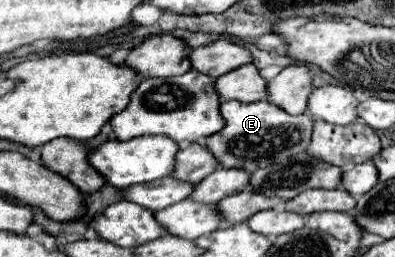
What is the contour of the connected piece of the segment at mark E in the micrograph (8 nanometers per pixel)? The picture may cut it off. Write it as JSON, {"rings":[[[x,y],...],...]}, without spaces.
{"rings":[[[226,100],[222,102],[220,112],[226,118],[226,128],[210,136],[206,140],[206,148],[218,158],[222,168],[242,168],[256,172],[256,168],[266,168],[268,164],[278,164],[298,152],[304,152],[312,138],[312,116],[292,116],[268,100],[252,104]]]}

